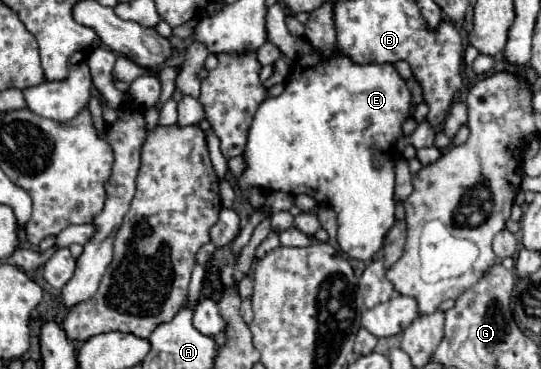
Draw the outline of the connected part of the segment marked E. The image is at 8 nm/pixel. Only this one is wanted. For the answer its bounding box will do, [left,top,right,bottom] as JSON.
[235,51,413,261]

